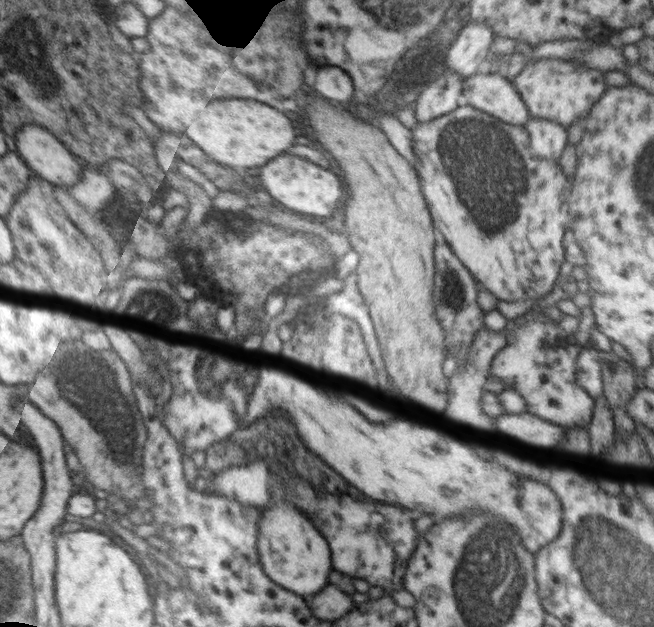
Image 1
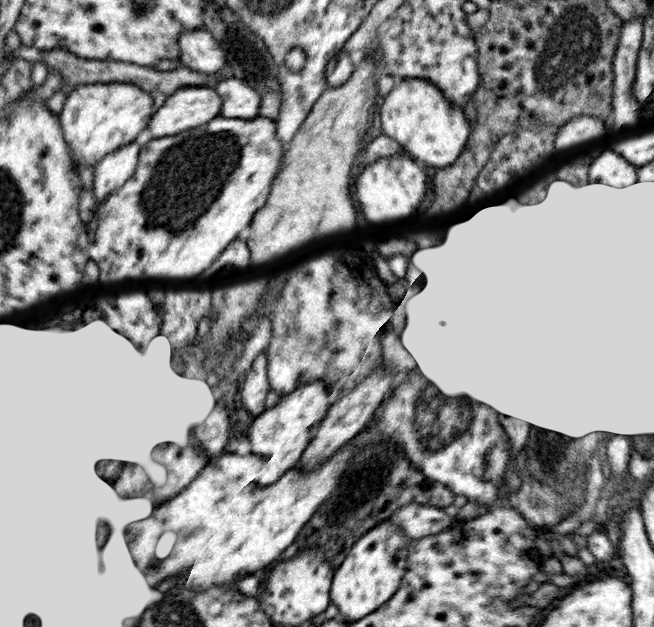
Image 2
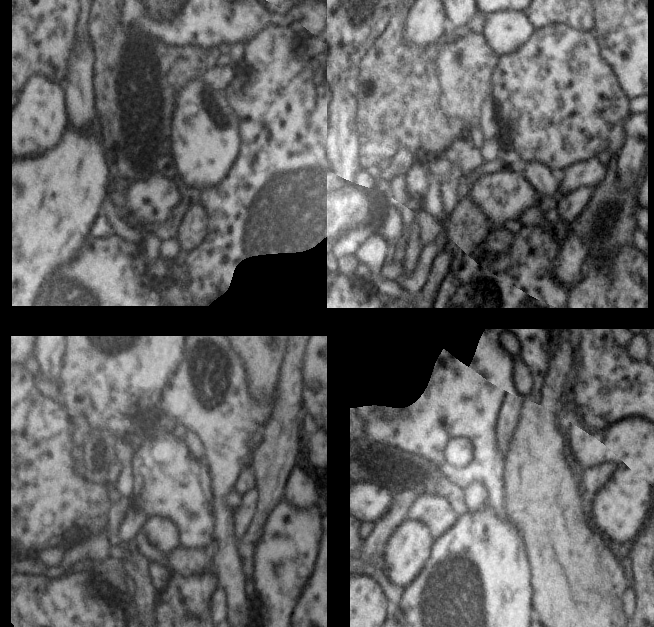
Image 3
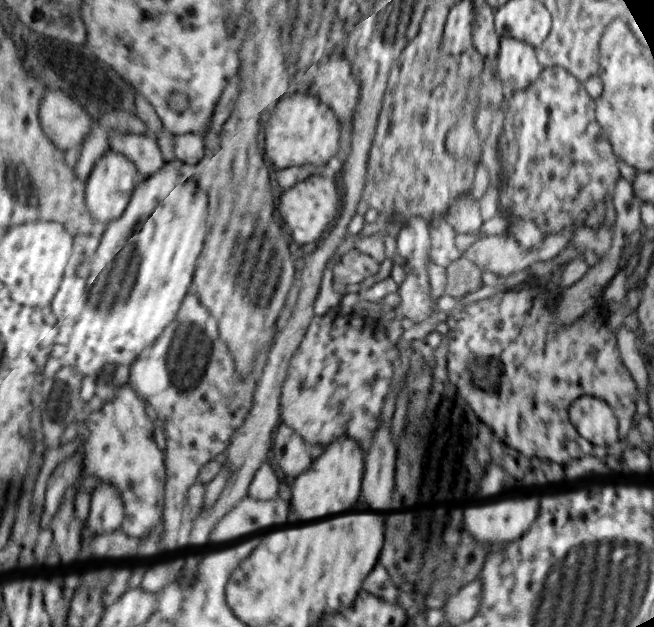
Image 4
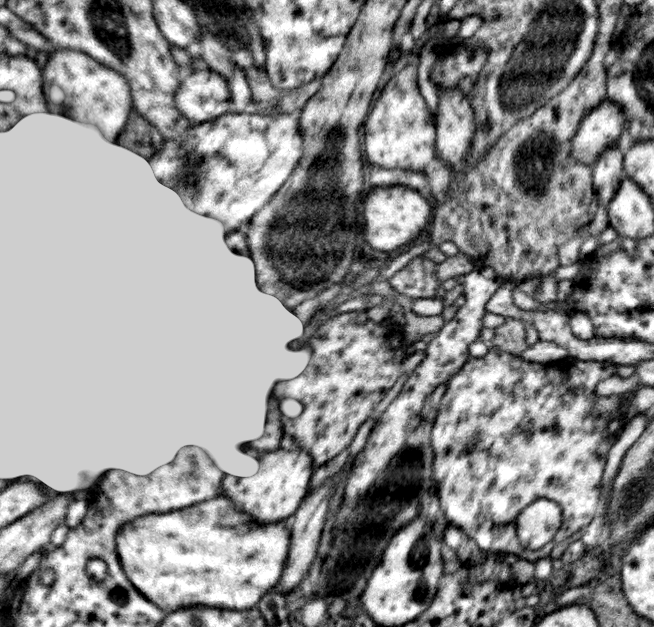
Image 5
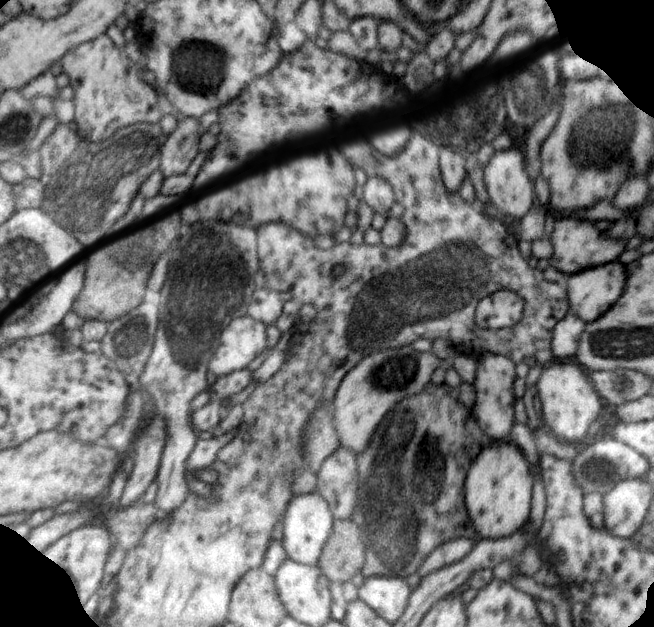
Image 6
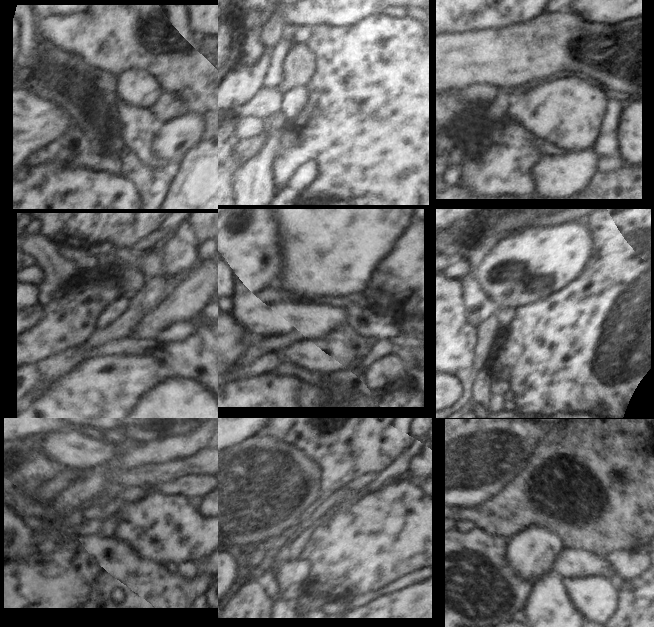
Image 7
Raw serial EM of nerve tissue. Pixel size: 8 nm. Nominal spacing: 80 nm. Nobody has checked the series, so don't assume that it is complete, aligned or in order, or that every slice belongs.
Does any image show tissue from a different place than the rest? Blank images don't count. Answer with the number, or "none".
6

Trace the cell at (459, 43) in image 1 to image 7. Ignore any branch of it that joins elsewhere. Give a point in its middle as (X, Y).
(136, 86)

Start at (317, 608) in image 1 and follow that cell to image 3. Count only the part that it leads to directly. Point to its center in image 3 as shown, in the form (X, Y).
(189, 236)

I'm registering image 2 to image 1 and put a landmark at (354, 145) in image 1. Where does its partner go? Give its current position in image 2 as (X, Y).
(330, 137)

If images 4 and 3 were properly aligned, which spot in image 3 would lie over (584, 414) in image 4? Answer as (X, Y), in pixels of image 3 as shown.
(304, 14)

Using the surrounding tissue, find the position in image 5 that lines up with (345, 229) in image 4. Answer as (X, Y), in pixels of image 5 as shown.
(419, 246)

